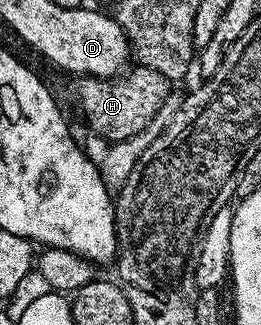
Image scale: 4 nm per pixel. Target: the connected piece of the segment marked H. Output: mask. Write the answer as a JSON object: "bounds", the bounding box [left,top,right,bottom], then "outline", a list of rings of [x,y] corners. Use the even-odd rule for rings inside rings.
{"bounds":[77,67,171,143],"outline":[[[140,67],[130,68],[124,75],[118,75],[112,79],[85,75],[78,81],[81,82],[77,85],[77,109],[85,116],[86,123],[99,136],[106,137],[106,142],[109,143],[131,139],[135,135],[146,132],[150,128],[149,124],[152,123],[153,116],[160,111],[161,104],[164,103],[165,96],[168,95],[169,88],[171,88],[171,82],[159,72]]]}

